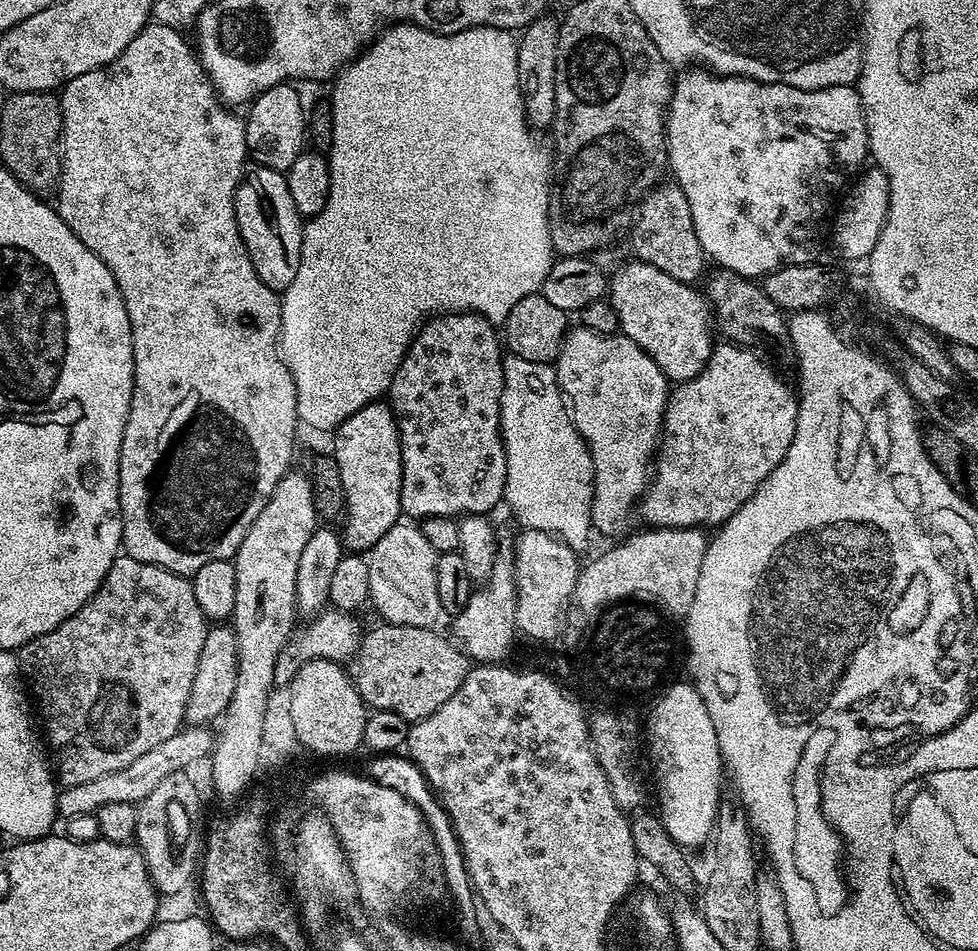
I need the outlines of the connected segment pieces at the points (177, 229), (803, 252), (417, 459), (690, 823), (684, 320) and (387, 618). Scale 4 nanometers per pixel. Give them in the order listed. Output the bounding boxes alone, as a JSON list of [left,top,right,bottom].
[[58,22,298,577],[664,66,870,278],[386,312,506,522],[646,682,722,850],[610,259,714,382],[366,522,445,628]]

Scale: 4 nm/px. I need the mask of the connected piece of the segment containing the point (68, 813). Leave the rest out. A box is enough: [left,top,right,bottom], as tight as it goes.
[56,726,214,818]

